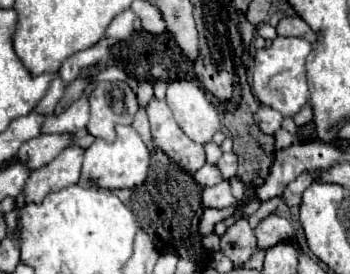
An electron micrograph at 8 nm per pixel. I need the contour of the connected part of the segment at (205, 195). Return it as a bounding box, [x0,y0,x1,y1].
[202,181,236,209]

